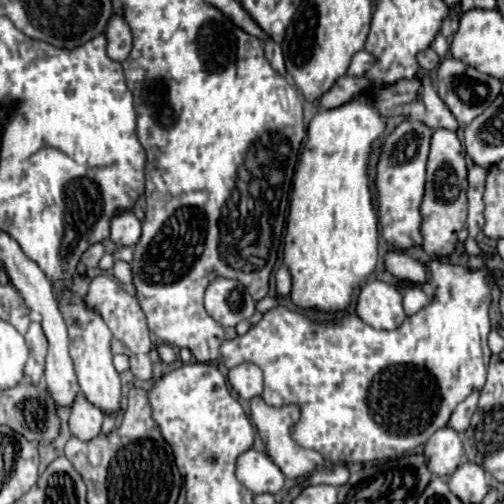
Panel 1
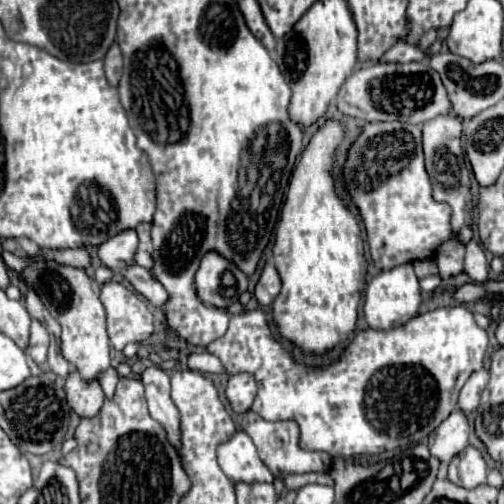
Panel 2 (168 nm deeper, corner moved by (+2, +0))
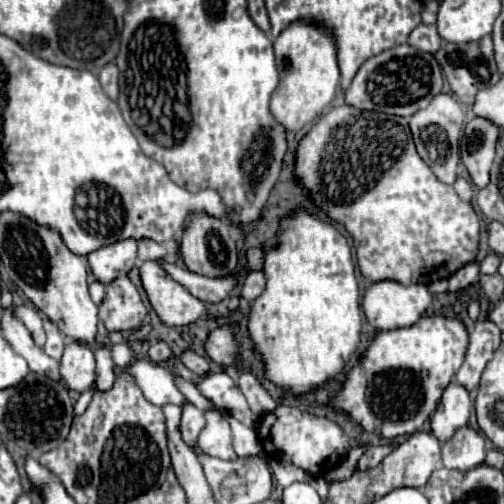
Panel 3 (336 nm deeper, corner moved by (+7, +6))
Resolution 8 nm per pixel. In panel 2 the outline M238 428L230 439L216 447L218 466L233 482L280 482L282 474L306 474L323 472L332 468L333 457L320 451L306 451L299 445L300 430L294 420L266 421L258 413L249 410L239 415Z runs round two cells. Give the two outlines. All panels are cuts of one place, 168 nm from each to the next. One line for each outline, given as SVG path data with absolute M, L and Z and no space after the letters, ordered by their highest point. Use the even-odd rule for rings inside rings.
M251 410L239 415L239 419L242 419L242 423L238 421L238 427L241 427L242 431L250 436L258 450L258 456L260 456L266 467L270 469L276 481L280 482L282 474L286 473L329 472L332 468L333 457L330 454L320 451L306 451L300 447L300 430L298 423L295 423L294 420L266 421L258 413L254 413Z
M238 427L230 439L219 443L216 447L218 466L226 477L233 482L272 483L276 478L260 456L258 450L246 432Z

